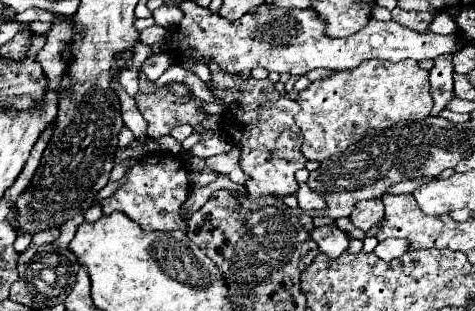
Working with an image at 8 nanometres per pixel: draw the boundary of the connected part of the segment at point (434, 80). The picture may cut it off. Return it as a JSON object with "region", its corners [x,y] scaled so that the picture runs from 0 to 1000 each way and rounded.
{"region":[[[935,174],[935,186],[918,186],[914,219],[905,225],[905,302],[914,315],[909,373],[922,373],[956,315],[952,244],[956,244],[952,174]]]}

